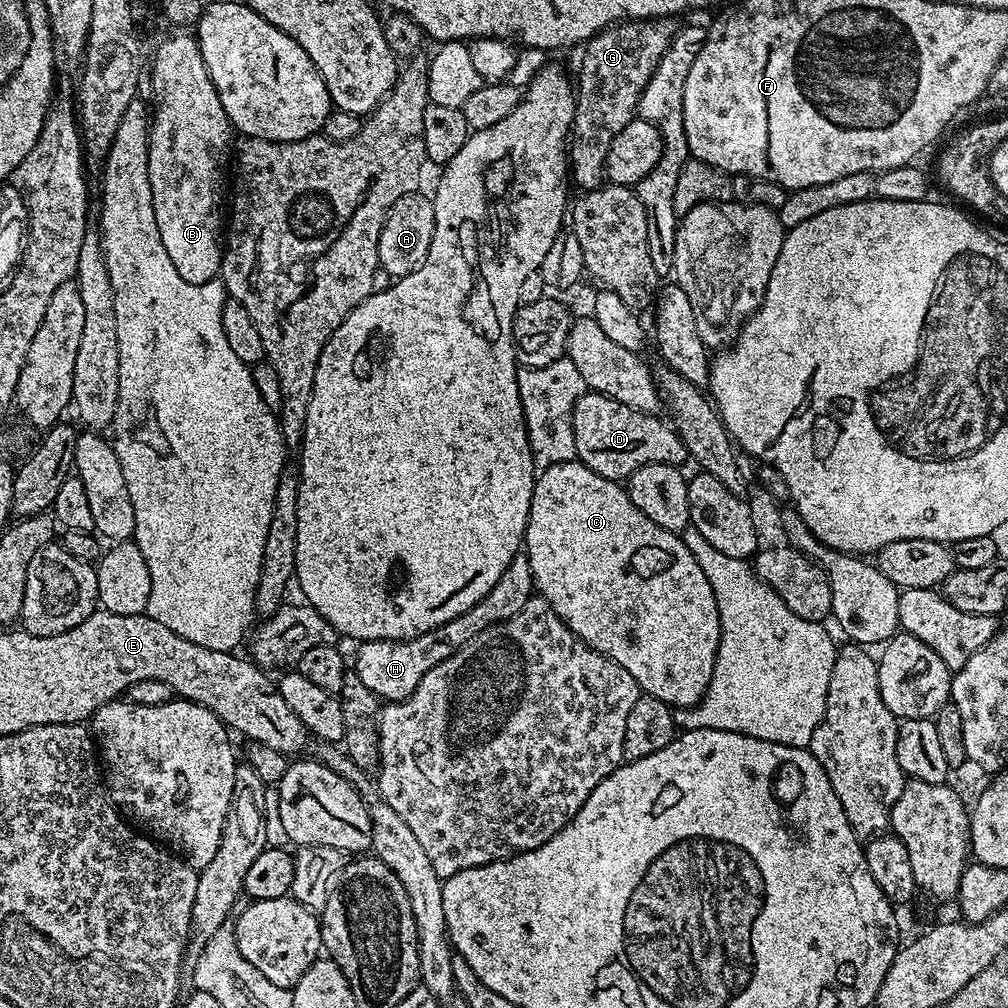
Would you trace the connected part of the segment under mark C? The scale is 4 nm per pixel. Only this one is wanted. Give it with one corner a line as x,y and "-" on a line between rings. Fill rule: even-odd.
579,460
562,462
541,471
536,477
536,485
532,491
528,525
524,531
523,551
526,553
532,571
532,582
535,591
552,604
552,609
566,622
566,626
582,642
586,642
594,650
598,650
606,658
618,662
626,674
630,674
638,682
641,693
658,698
663,704
673,709
693,708
700,702
710,686
710,678
714,670
714,662
720,645
720,611
714,598
714,590
710,582
706,582
706,574
702,574
702,566
694,562
694,554
684,545
683,539
670,530
662,530
658,522
650,522
634,502
630,502
627,487
615,480
602,478
602,474
594,474

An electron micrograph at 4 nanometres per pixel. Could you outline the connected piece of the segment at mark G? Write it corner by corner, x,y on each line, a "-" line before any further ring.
671,17
623,21
605,28
603,32
587,41
583,49
585,50
584,65
580,68
580,80
578,76
578,95
569,149
571,177
583,191
592,191
603,185
613,140
629,122
636,118
644,88
650,82
661,58
668,50
669,43
677,37
676,23
677,21

